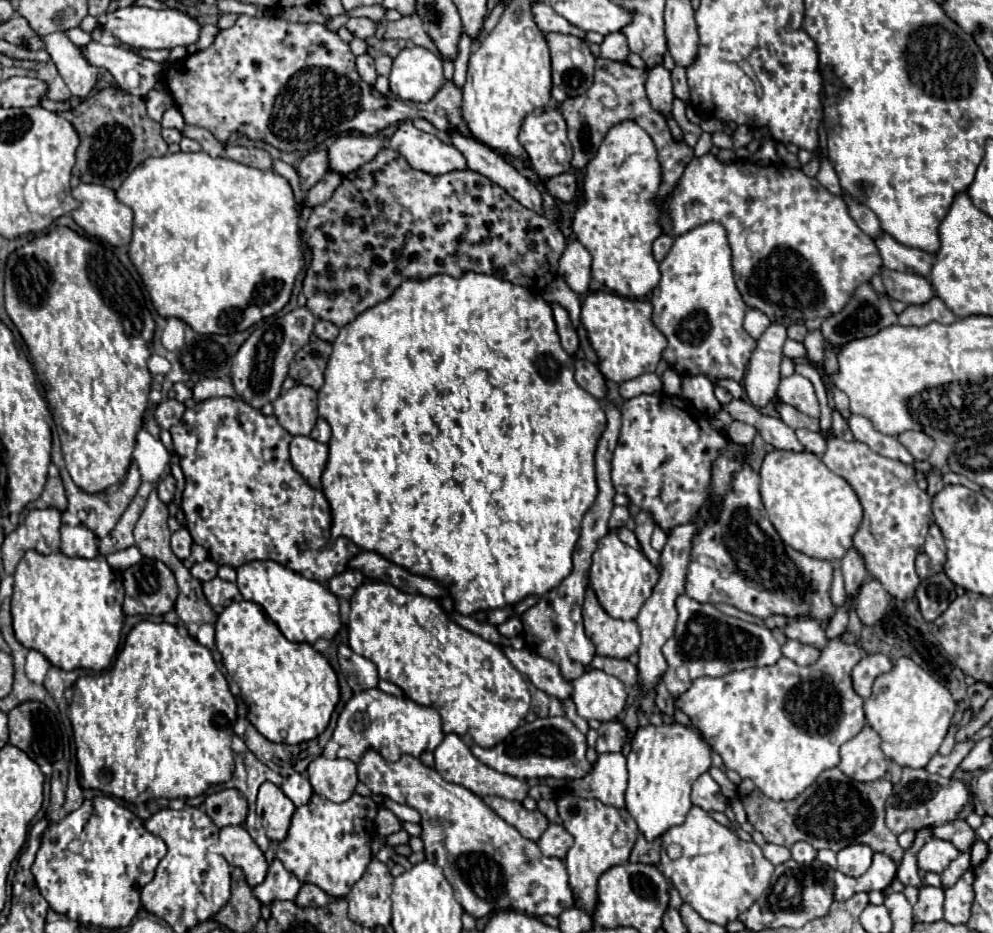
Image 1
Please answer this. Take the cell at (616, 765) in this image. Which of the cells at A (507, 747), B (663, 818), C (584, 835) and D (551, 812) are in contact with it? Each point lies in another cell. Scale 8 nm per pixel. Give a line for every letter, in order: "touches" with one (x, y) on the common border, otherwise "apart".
A: touches (582, 776)
B: touches (627, 781)
C: touches (593, 798)
D: apart

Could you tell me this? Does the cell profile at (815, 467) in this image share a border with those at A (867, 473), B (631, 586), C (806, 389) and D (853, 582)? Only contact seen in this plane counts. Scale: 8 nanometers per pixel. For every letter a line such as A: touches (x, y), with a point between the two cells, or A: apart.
A: touches (854, 492)
B: apart
C: apart
D: touches (844, 553)

